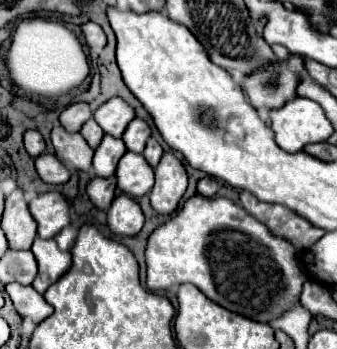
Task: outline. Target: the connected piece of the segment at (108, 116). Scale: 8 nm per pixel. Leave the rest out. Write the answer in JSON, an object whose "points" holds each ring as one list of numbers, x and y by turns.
{"points":[[114,96,110,98,104,106,100,106,96,112,94,112,94,120,100,124,100,128,106,132,106,134,112,134,116,138,120,138,126,130,126,126,130,124,130,120,134,118,134,108,124,102,122,98]]}

